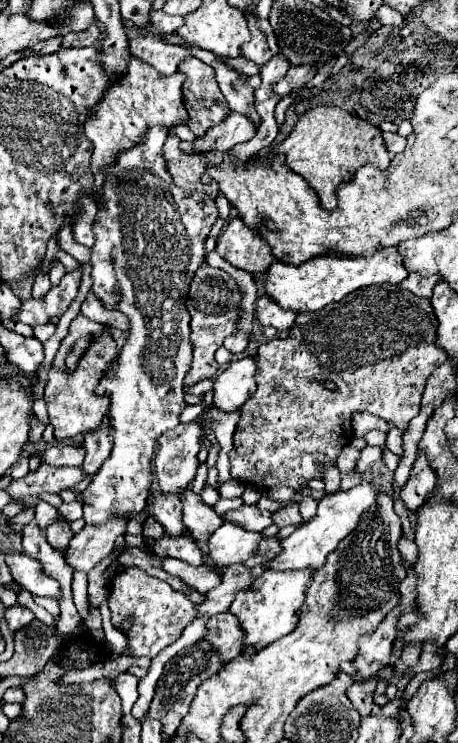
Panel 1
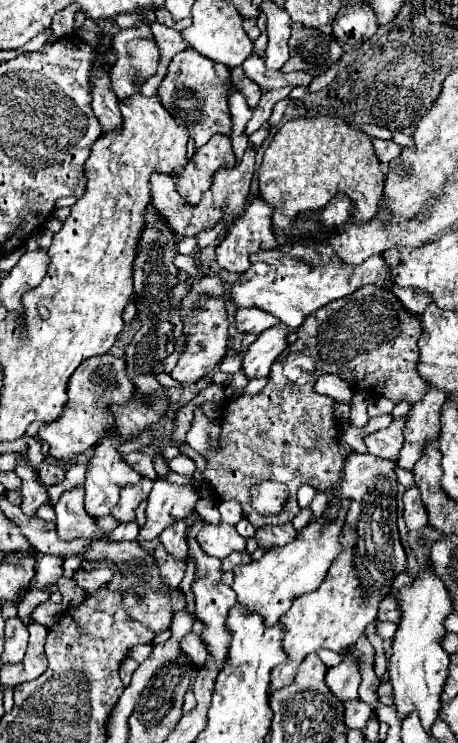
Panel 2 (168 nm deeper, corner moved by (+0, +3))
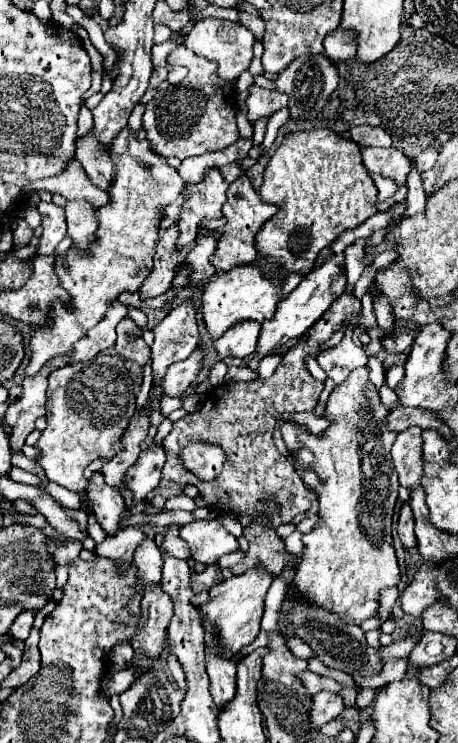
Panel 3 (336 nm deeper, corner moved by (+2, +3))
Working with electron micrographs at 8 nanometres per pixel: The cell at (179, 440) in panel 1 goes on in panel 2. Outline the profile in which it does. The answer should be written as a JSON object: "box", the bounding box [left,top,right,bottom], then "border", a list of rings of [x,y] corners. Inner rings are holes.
{"box":[136,473,200,543],"border":[[[168,473],[166,479],[154,483],[148,497],[148,513],[146,525],[140,527],[136,537],[138,543],[146,543],[156,539],[166,527],[180,521],[186,513],[190,513],[200,497],[190,487],[190,479]]]}

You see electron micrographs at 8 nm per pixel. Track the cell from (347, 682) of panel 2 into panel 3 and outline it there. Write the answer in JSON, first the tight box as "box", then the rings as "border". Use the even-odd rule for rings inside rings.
{"box":[312,693,344,727],"border":[[[318,693],[314,697],[314,705],[312,705],[312,723],[314,727],[322,727],[324,723],[336,719],[340,713],[344,711],[344,701],[342,697],[338,697],[338,693]]]}

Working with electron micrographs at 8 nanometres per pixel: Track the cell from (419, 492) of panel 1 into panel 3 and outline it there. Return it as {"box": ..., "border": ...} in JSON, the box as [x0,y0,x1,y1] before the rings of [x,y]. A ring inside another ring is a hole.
{"box":[398,503,416,547],"border":[[[410,503],[402,505],[400,519],[398,519],[398,535],[404,547],[416,547],[416,537],[414,537],[414,513],[410,509]]]}

